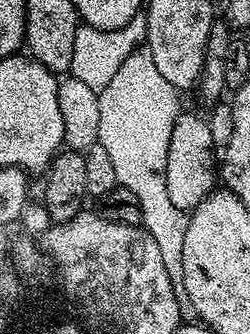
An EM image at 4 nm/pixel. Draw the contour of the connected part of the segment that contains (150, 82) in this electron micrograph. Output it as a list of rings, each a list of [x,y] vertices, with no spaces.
[[[141,45],[128,54],[120,69],[113,74],[106,88],[98,92],[100,101],[100,133],[98,142],[104,145],[116,169],[118,186],[128,189],[140,201],[141,226],[156,241],[160,258],[172,283],[181,286],[184,269],[184,233],[188,229],[187,212],[172,205],[165,184],[165,166],[173,126],[180,112],[179,88],[173,87],[152,61],[149,47]]]

